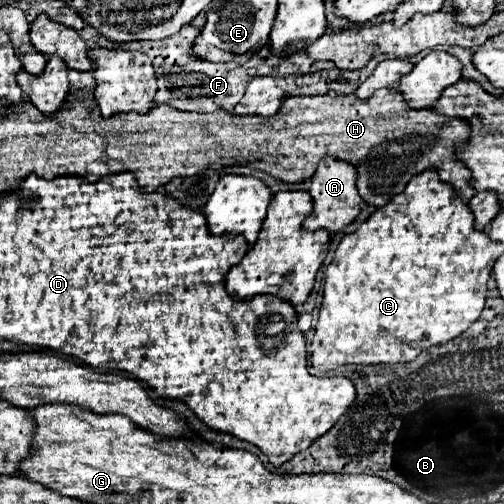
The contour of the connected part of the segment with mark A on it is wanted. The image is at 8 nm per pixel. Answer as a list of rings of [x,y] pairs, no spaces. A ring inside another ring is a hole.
[[[328,156],[322,158],[322,162],[318,164],[318,168],[312,176],[312,186],[310,186],[314,210],[304,220],[302,226],[310,232],[314,232],[318,228],[326,228],[328,232],[340,232],[346,224],[356,220],[356,216],[360,212],[360,202],[362,202],[362,198],[358,196],[358,190],[356,190],[356,178],[358,178],[358,170],[354,168],[354,164],[346,164],[338,158],[328,158]]]

